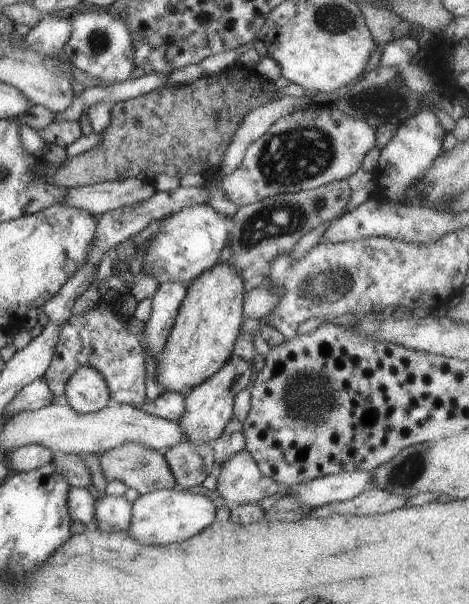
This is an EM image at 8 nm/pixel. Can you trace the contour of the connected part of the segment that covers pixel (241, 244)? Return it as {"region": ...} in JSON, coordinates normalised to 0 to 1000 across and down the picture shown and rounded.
{"region":[[[731,295],[652,316],[574,325],[507,344],[501,358],[490,361],[484,407],[493,422],[484,434],[514,460],[522,485],[565,464],[569,444],[591,421],[618,417],[646,387],[740,353],[738,338],[746,323],[740,298]]]}

